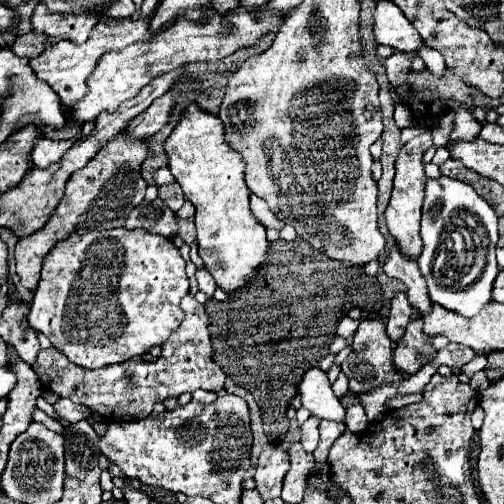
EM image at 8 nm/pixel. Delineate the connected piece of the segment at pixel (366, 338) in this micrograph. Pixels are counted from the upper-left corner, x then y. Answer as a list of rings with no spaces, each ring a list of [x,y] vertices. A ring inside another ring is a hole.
[[[366,318],[358,324],[358,330],[354,332],[354,338],[352,338],[352,352],[344,360],[342,372],[350,380],[350,390],[352,392],[366,392],[366,390],[378,388],[382,384],[400,382],[404,378],[404,374],[398,372],[398,368],[394,368],[392,342],[386,336],[386,326],[380,320],[368,320]]]

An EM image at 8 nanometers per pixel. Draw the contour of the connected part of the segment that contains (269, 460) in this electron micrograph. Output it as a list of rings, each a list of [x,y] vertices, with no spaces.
[[[266,448],[260,454],[258,466],[254,472],[254,480],[256,480],[256,490],[260,492],[260,496],[264,500],[280,496],[282,482],[284,482],[288,468],[290,468],[288,452],[276,450],[276,448]]]

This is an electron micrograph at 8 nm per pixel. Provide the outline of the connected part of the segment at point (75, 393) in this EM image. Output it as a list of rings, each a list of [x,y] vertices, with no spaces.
[[[192,294],[182,300],[184,320],[174,334],[162,344],[162,356],[156,362],[144,362],[142,358],[112,364],[106,368],[86,370],[70,364],[56,348],[40,350],[32,370],[46,390],[56,392],[62,398],[70,398],[76,404],[86,404],[92,412],[108,420],[138,420],[148,418],[154,404],[166,398],[178,398],[184,392],[194,392],[198,388],[220,392],[224,386],[224,372],[212,360],[212,342],[208,332],[208,316],[204,304],[198,304]]]

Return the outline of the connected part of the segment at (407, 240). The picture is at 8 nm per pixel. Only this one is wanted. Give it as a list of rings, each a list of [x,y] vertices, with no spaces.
[[[424,130],[420,136],[412,138],[408,144],[400,148],[400,154],[396,158],[396,178],[394,178],[394,190],[390,204],[386,208],[386,224],[390,234],[396,238],[398,244],[402,244],[402,252],[408,256],[414,256],[418,260],[418,252],[422,252],[422,240],[420,240],[420,214],[422,214],[422,202],[424,202],[424,186],[426,186],[426,174],[424,174],[424,152],[432,146],[432,134],[430,130]]]

